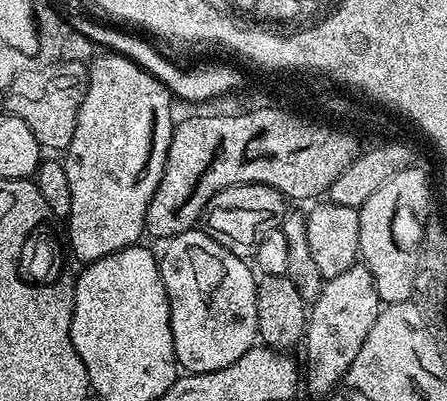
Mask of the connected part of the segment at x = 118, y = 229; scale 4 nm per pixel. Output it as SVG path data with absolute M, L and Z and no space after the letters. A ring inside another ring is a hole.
M106 51L102 54L104 54L103 57L101 55L95 56L89 62L90 78L88 79L88 87L84 95L84 103L80 103L80 111L76 119L76 131L72 135L72 143L64 151L64 164L68 171L68 187L72 187L72 211L68 218L68 224L70 224L70 233L68 229L68 249L73 256L75 253L82 260L82 263L104 259L104 255L112 255L116 251L127 249L129 245L139 244L143 240L148 203L152 199L156 187L162 182L164 167L166 166L166 156L170 150L176 124L176 116L174 117L173 111L170 110L172 94L165 85L159 82L147 70L142 69L134 61L123 57L119 53Z

